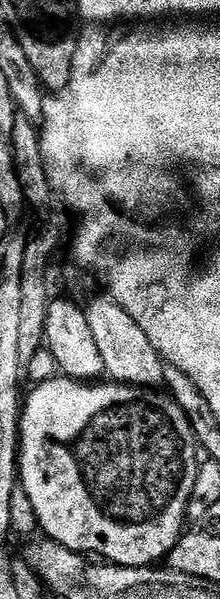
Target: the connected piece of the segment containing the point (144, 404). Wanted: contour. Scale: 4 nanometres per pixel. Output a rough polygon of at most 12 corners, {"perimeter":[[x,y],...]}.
{"perimeter":[[26,393],[40,529],[120,568],[185,531],[201,452],[170,395]]}

